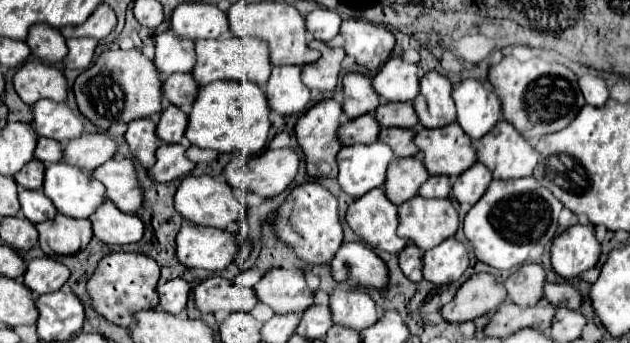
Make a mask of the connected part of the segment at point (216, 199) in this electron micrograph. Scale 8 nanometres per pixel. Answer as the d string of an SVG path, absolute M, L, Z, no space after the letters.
M210 174L186 176L178 186L178 192L174 196L174 206L190 222L202 226L214 226L214 228L226 228L230 222L238 220L244 214L244 204L236 196L234 188L226 180L214 178Z

